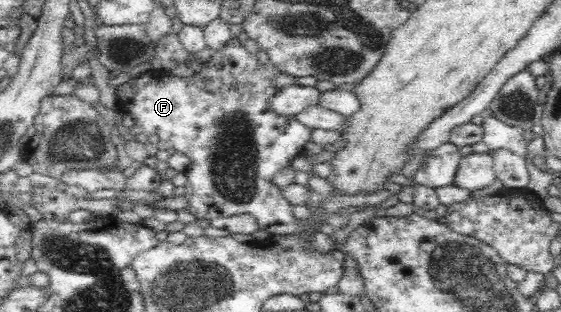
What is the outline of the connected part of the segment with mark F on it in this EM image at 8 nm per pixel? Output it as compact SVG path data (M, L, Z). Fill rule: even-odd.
M231 36L231 39L224 43L224 46L221 49L218 49L213 55L200 63L199 71L193 72L191 76L180 77L174 74L170 75L157 75L157 77L148 77L145 78L143 74L137 76L136 78L131 78L127 82L120 84L116 87L118 93L118 104L116 110L119 112L129 111L134 115L135 123L143 127L145 133L153 135L156 133L159 136L159 141L165 142L169 145L170 151L179 152L190 160L187 170L184 172L187 176L187 183L185 183L185 188L187 188L186 193L183 197L187 200L186 210L195 218L202 220L213 220L219 217L231 217L233 215L239 215L239 213L247 213L253 215L258 222L260 229L265 229L273 234L293 234L293 233L313 233L313 231L320 231L320 228L312 230L311 227L299 227L295 223L295 217L293 215L292 209L293 205L289 203L289 200L285 198L283 194L282 187L277 186L277 183L274 183L274 178L279 171L286 169L292 165L293 159L298 157L300 154L304 153L304 147L306 143L312 141L311 132L312 129L305 126L301 123L301 120L295 118L291 115L281 115L271 106L269 106L269 101L273 99L273 95L277 93L278 88L275 86L275 77L281 74L279 67L275 66L275 63L269 60L269 63L259 62L257 55L255 53L249 52L249 49L245 47L245 44L241 42L238 36ZM205 79L210 79L210 84L205 83Z

